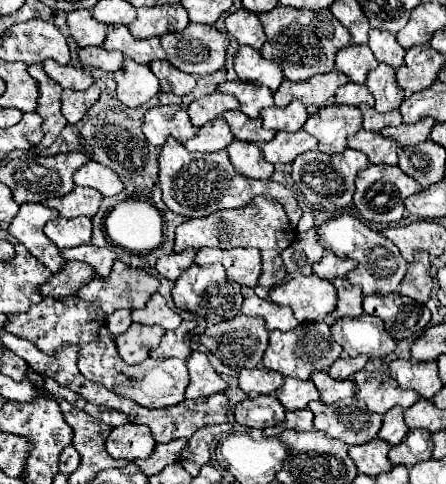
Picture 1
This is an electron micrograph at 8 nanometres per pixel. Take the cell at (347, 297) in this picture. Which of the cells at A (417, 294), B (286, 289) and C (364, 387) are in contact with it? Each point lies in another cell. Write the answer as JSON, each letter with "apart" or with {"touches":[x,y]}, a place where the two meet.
{"A":"apart","B":{"touches":[336,298]},"C":"apart"}

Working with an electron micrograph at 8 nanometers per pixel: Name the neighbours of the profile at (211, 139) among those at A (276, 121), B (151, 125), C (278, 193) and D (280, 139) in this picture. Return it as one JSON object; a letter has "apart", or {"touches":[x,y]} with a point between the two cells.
{"A":"apart","B":{"touches":[192,136]},"C":{"touches":[201,151]},"D":"apart"}

